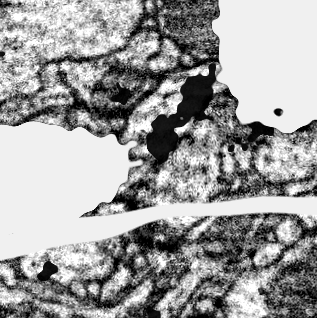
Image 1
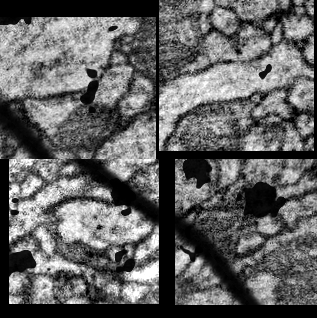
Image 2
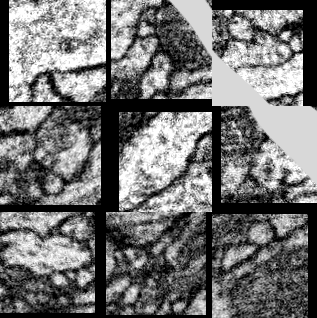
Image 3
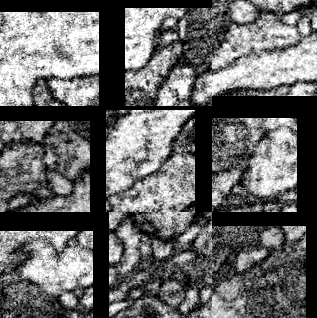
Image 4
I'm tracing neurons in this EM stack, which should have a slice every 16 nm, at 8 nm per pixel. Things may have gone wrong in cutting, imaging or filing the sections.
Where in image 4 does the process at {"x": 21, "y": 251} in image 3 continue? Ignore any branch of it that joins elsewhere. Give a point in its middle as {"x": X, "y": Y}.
{"x": 53, "y": 273}

